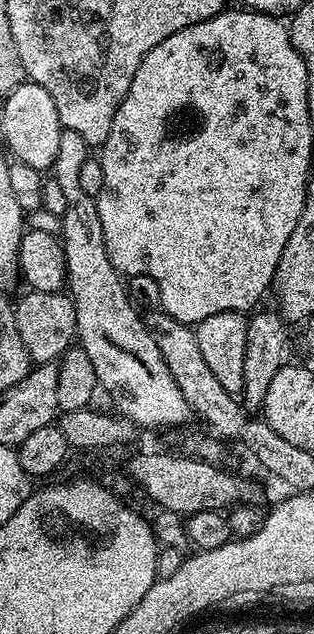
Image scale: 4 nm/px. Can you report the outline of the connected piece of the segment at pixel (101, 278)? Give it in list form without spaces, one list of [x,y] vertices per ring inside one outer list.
[[[62,129],[59,136],[59,152],[55,156],[51,167],[51,177],[63,188],[67,195],[67,212],[59,218],[59,237],[61,246],[65,250],[65,276],[67,279],[67,293],[75,304],[75,320],[77,321],[77,338],[81,349],[91,356],[91,364],[95,364],[95,376],[102,391],[113,397],[118,411],[128,418],[134,426],[149,430],[165,430],[168,426],[181,426],[191,411],[187,400],[183,400],[183,392],[179,392],[179,384],[175,384],[175,376],[163,361],[163,352],[151,340],[151,332],[145,327],[144,317],[136,306],[129,301],[129,294],[125,290],[122,275],[117,273],[111,264],[109,253],[103,240],[103,224],[99,224],[99,208],[96,198],[87,196],[79,185],[79,172],[83,164],[91,157],[91,148],[79,136],[79,132]]]

